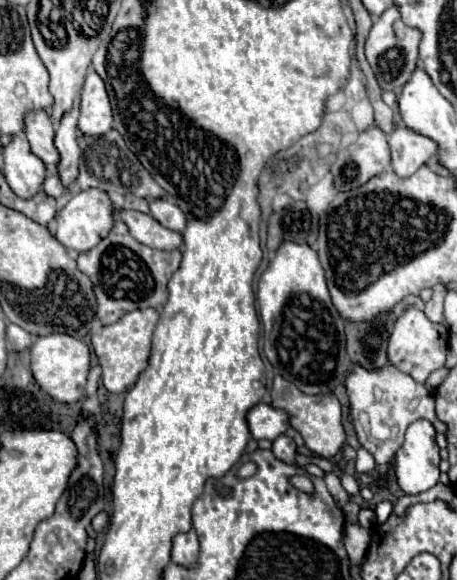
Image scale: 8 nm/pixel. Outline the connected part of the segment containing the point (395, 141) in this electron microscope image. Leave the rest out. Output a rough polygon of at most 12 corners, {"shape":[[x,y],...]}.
{"shape":[[406,127],[388,135],[392,169],[402,179],[436,155],[432,139]]}

